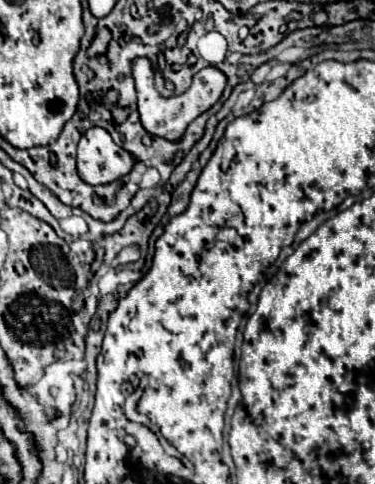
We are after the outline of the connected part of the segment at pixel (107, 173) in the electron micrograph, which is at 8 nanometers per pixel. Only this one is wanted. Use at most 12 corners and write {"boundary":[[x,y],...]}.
{"boundary":[[107,130],[81,136],[77,172],[91,186],[125,176],[131,154]]}

